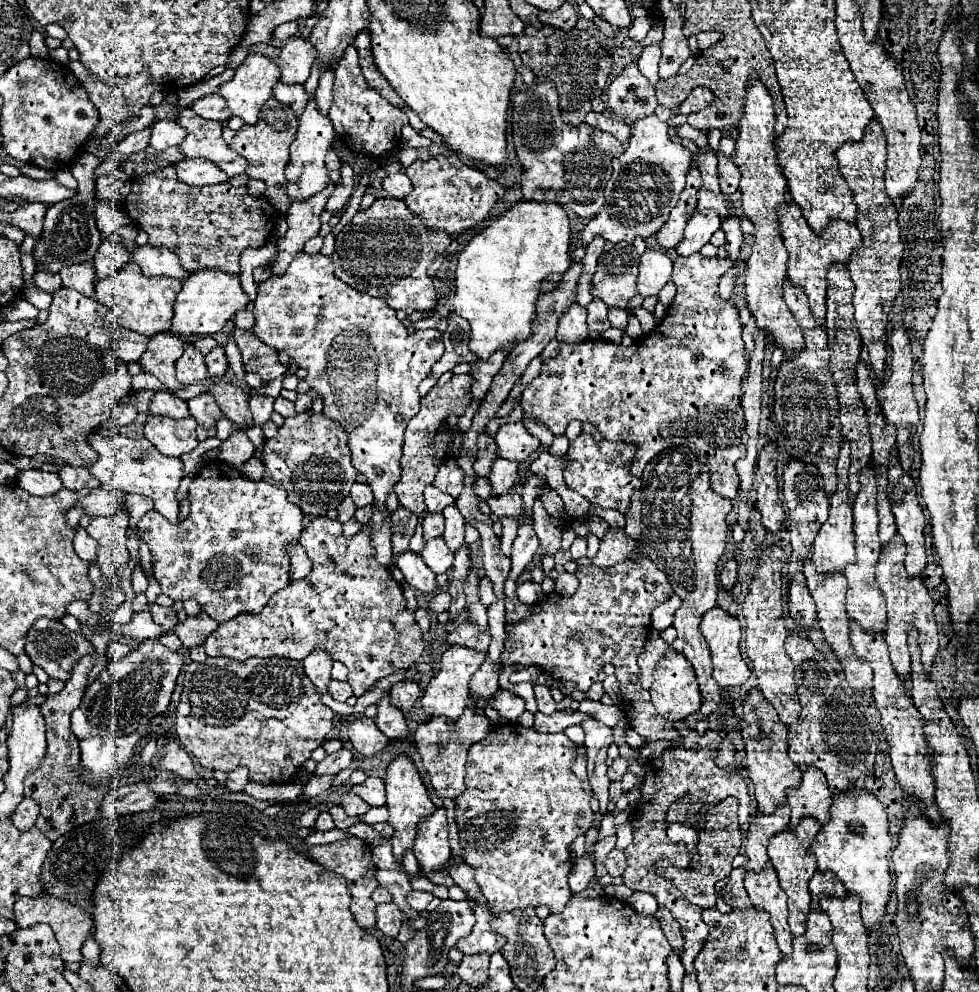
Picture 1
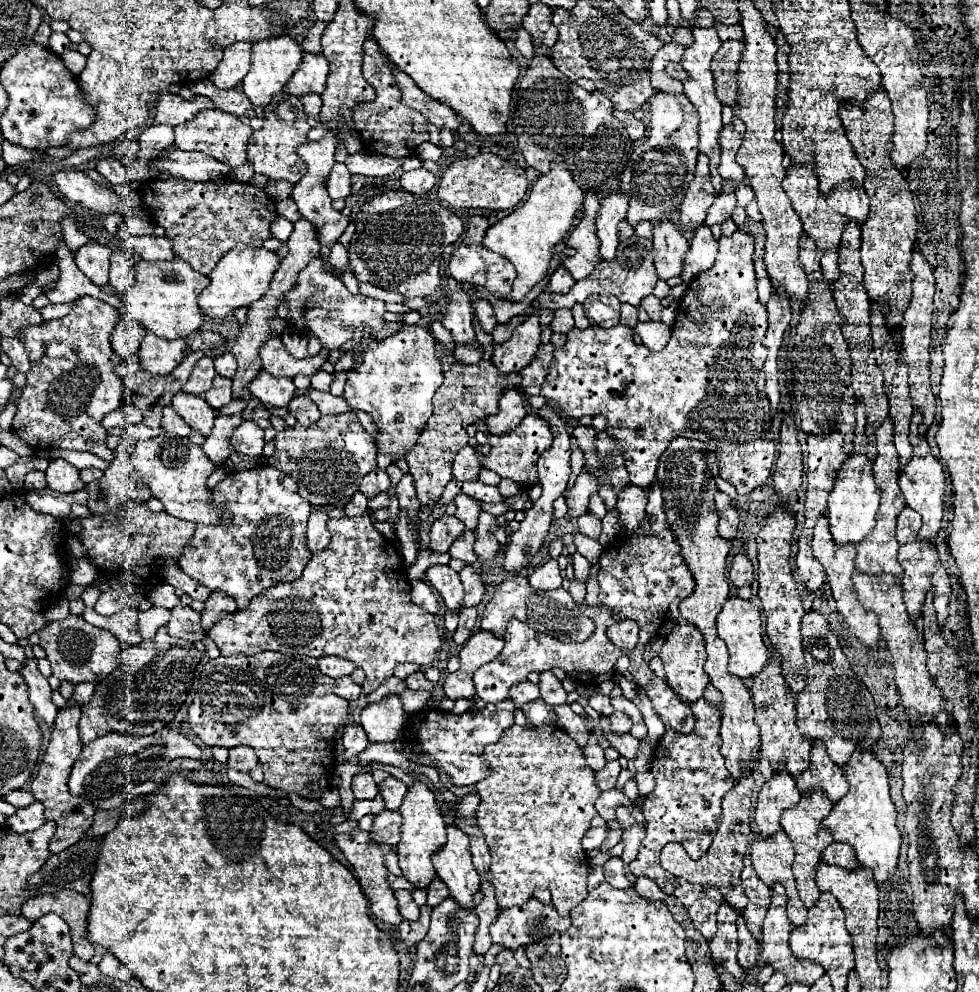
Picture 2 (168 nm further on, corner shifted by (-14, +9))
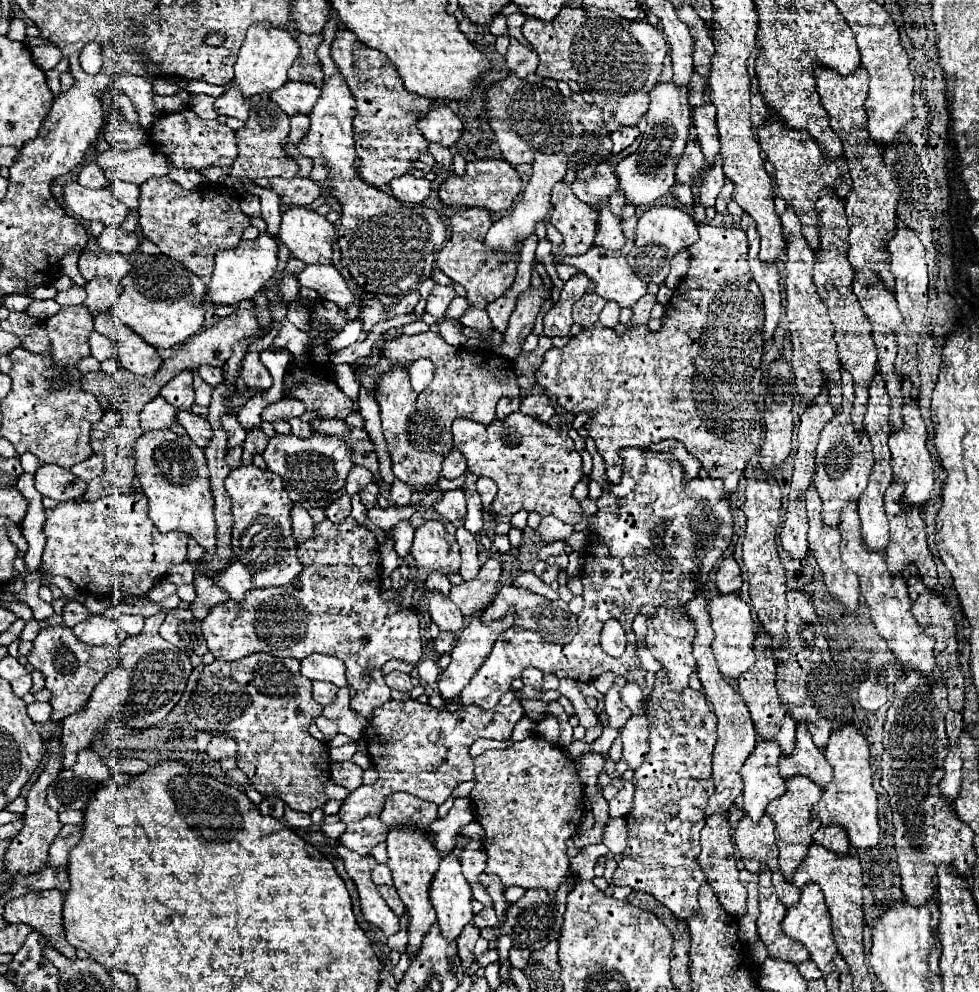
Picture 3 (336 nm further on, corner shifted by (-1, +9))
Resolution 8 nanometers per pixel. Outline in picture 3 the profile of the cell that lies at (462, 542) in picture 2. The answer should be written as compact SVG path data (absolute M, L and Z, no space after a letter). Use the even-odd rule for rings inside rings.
M459 528L455 536L457 536L457 542L461 546L461 570L459 570L459 574L463 576L463 580L473 580L481 568L481 562L477 558L475 538L465 528Z

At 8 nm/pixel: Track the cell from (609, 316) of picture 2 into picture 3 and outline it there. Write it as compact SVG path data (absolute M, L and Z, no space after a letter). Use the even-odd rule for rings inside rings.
M585 294L573 304L573 320L583 328L589 328L599 320L599 312L603 310L605 304L607 300L603 300L601 296Z

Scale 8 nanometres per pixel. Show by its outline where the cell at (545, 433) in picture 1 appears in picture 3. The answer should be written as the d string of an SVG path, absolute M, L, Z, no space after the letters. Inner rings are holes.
M425 332L387 342L383 344L381 352L387 354L391 362L399 362L393 364L391 370L383 372L377 384L383 436L391 452L395 478L403 480L415 490L439 480L441 462L453 450L451 424L455 418L475 418L479 424L489 424L495 418L495 404L501 396L521 396L513 364L495 354L491 348L467 350L467 346L447 344L437 332ZM417 358L431 360L435 364L435 374L423 392L413 394L407 370L403 366L409 366Z

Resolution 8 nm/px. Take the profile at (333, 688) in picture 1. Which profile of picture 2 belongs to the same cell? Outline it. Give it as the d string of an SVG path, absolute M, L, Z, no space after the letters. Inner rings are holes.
M342 676L342 678L336 680L336 694L342 696L342 698L346 698L348 702L354 702L354 700L360 698L362 686L356 684L350 676Z

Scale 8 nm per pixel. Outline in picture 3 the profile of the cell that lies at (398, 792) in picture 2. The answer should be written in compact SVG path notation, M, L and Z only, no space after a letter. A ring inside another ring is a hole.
M395 792L387 798L385 808L381 812L381 822L387 828L397 826L413 826L425 832L431 840L431 822L437 820L437 806L431 802L425 802L421 798L409 796L407 792Z

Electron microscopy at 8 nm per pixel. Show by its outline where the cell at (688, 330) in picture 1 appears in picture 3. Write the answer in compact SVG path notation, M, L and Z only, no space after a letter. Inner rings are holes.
M709 224L699 226L699 240L689 248L691 264L687 276L675 288L669 304L665 306L663 326L657 332L651 332L647 326L635 324L627 328L623 334L615 334L609 328L593 326L583 330L585 344L599 346L599 354L573 352L583 360L597 360L585 364L587 368L567 368L561 358L565 358L565 348L551 348L545 354L545 362L537 370L537 384L543 386L557 402L569 412L593 412L593 418L585 424L589 436L595 440L599 454L605 460L605 472L611 484L619 484L623 472L623 460L619 458L619 450L627 446L647 448L653 442L661 442L667 438L675 438L687 446L687 450L701 460L703 468L711 478L721 478L725 482L727 492L737 490L737 482L749 458L757 452L761 442L751 440L751 436L739 436L739 440L727 440L727 436L719 436L719 432L711 432L707 424L703 424L703 416L699 416L699 404L695 404L695 388L703 388L703 396L711 392L707 384L715 384L715 380L739 380L739 376L747 376L747 380L763 380L759 370L763 356L763 296L759 286L755 284L749 264L747 264L747 234L741 228L715 228ZM563 372L563 374L561 374ZM567 372L567 374L565 374ZM671 394L677 394L677 400L671 400Z

